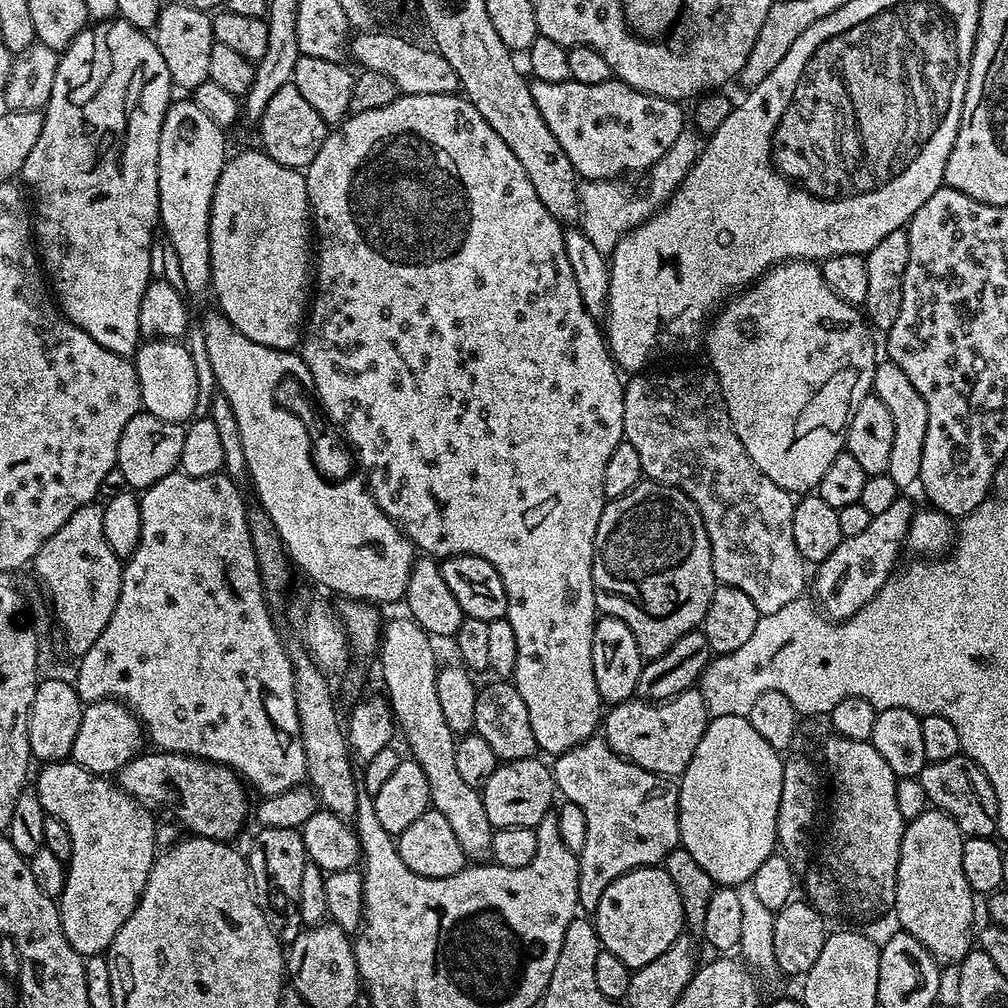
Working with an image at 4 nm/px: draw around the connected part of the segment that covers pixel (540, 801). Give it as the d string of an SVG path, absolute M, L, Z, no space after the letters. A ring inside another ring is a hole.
M522 758L497 763L494 774L482 789L486 818L490 818L493 829L537 828L542 818L549 815L552 796L557 795L556 780L551 767L540 758Z

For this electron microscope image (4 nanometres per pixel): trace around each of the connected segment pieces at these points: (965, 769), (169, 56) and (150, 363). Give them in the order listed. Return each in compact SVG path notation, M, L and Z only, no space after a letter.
M961 754L942 762L929 762L921 770L918 779L922 782L922 790L926 790L929 805L954 818L954 822L958 822L958 830L962 830L965 837L992 838L997 835L998 798L994 794L994 786L990 786L986 774L982 774L971 758Z
M187 2L165 3L156 19L154 39L158 54L162 54L166 70L170 70L170 78L177 89L200 88L209 83L210 50L217 42L212 29L212 16L205 9L195 8Z
M148 338L136 349L134 357L143 411L175 424L191 421L197 415L196 403L200 400L200 376L196 373L196 360L182 345L174 340Z

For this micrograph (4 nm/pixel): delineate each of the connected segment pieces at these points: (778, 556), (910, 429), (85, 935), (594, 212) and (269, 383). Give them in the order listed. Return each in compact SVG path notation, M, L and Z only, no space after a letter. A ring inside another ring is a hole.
M684 368L681 372L651 372L633 375L625 383L624 439L630 442L630 446L634 446L634 450L638 450L638 459L642 462L642 470L647 479L654 480L658 484L665 484L671 488L680 488L691 498L696 509L700 511L700 517L710 542L712 569L717 581L720 584L729 584L738 590L742 590L742 594L747 594L750 597L750 602L754 602L754 606L760 611L761 616L774 614L774 610L782 610L782 606L794 602L799 596L805 595L806 592L806 589L804 589L806 562L802 558L802 554L798 554L798 546L794 546L794 510L796 506L793 493L787 492L786 489L774 482L770 482L770 478L766 478L766 474L762 474L762 470L758 470L758 466L754 466L750 454L746 454L746 446L742 446L742 442L738 442L738 434L734 434L732 429L730 414L724 405L724 399L720 393L720 383L716 380L715 372L711 370L703 372L700 368Z
M891 362L877 363L872 379L872 392L882 398L886 410L890 410L890 418L894 418L894 442L886 474L894 478L894 486L901 490L915 489L920 483L922 446L926 446L926 422L930 422L930 414L926 414L926 402L922 402L922 394L914 390L910 378L906 378L906 374L902 374L902 370L898 370L898 366Z
M71 759L48 762L41 768L44 769L34 776L38 802L42 802L45 813L53 820L60 820L62 826L66 826L66 834L70 834L72 853L66 862L64 889L58 898L62 930L66 934L66 942L74 946L79 956L99 956L107 953L110 942L114 942L114 934L122 930L126 918L130 918L138 906L146 878L152 869L152 861L158 855L158 820L152 817L155 815L143 804L123 792L119 784L109 777L99 776L96 772L73 764Z
M686 126L678 134L678 138L674 138L674 146L670 146L670 150L666 150L666 154L662 154L662 158L658 158L658 162L654 162L654 166L649 168L643 177L644 184L640 184L636 189L627 188L623 179L615 180L590 180L579 185L580 189L580 218L579 227L584 229L586 238L590 238L590 243L605 254L610 254L618 246L618 242L624 237L624 233L631 232L637 228L639 224L643 224L645 220L649 220L655 212L659 212L661 208L667 204L668 199L676 193L676 188L683 182L686 174L694 167L696 160L700 157L700 149L702 147L702 136L695 127Z
M213 310L204 320L204 352L208 355L208 364L212 367L212 376L216 379L217 386L220 387L217 389L219 389L226 398L226 402L230 402L230 410L234 410L234 418L238 418L238 434L242 434L242 450L246 450L246 466L248 467L247 479L249 481L252 480L252 488L256 491L257 498L260 499L259 507L268 515L270 522L274 526L274 530L279 534L281 542L284 543L284 550L288 553L289 561L291 561L299 571L301 568L314 583L321 584L322 587L329 588L332 592L337 592L340 598L366 600L368 603L377 606L392 604L395 600L397 600L397 602L403 601L406 582L410 582L412 563L416 561L418 555L417 549L414 547L412 541L400 531L399 524L397 524L395 520L391 520L388 515L380 509L378 502L374 502L372 493L368 491L365 481L361 479L359 475L353 474L349 476L348 479L339 482L318 476L318 470L314 470L312 459L310 458L308 428L299 416L296 416L290 410L286 410L276 401L274 385L277 384L277 381L281 381L287 376L294 375L296 378L302 379L311 385L310 370L306 366L303 355L297 354L292 350L281 350L271 348L270 346L262 346L258 342L246 338L246 334L238 331L236 327L224 317L223 312L219 310Z

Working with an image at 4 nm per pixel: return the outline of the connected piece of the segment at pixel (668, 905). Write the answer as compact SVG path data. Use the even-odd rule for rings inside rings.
M662 866L635 868L610 882L598 898L594 923L601 949L622 958L633 970L654 962L686 928L682 898L678 898L678 890L674 890L674 882Z

